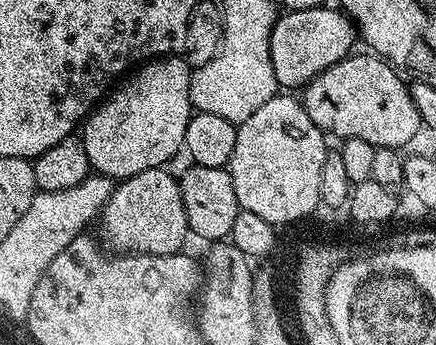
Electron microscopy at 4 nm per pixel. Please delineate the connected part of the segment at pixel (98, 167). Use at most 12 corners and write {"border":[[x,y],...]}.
{"border":[[143,63],[86,117],[95,173],[169,165],[192,115],[192,68]]}

